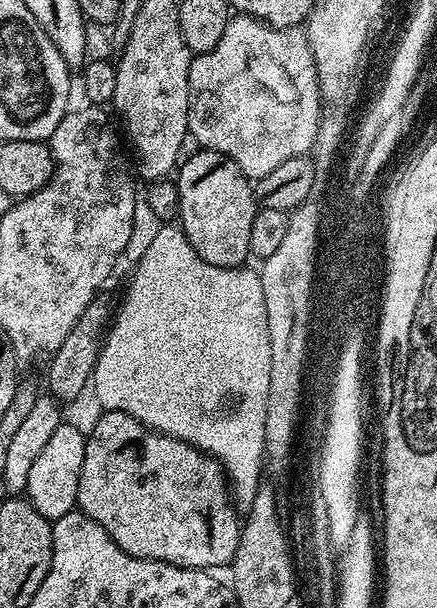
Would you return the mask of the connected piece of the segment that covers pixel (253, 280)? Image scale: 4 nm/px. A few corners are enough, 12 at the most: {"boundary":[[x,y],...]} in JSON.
{"boundary":[[161,224],[91,390],[263,482],[247,390],[256,269]]}

